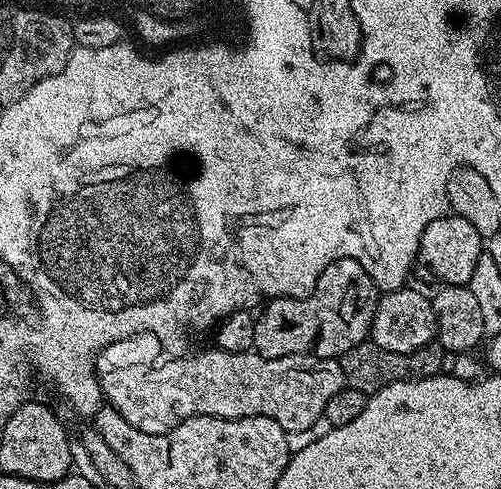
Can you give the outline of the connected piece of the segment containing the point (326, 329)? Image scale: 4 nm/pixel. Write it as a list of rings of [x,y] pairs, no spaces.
[[[344,256],[323,270],[317,288],[310,296],[279,296],[260,309],[261,317],[253,320],[253,348],[263,358],[306,354],[339,358],[351,350],[351,346],[359,346],[368,337],[378,299],[379,289],[365,267],[355,258]]]

